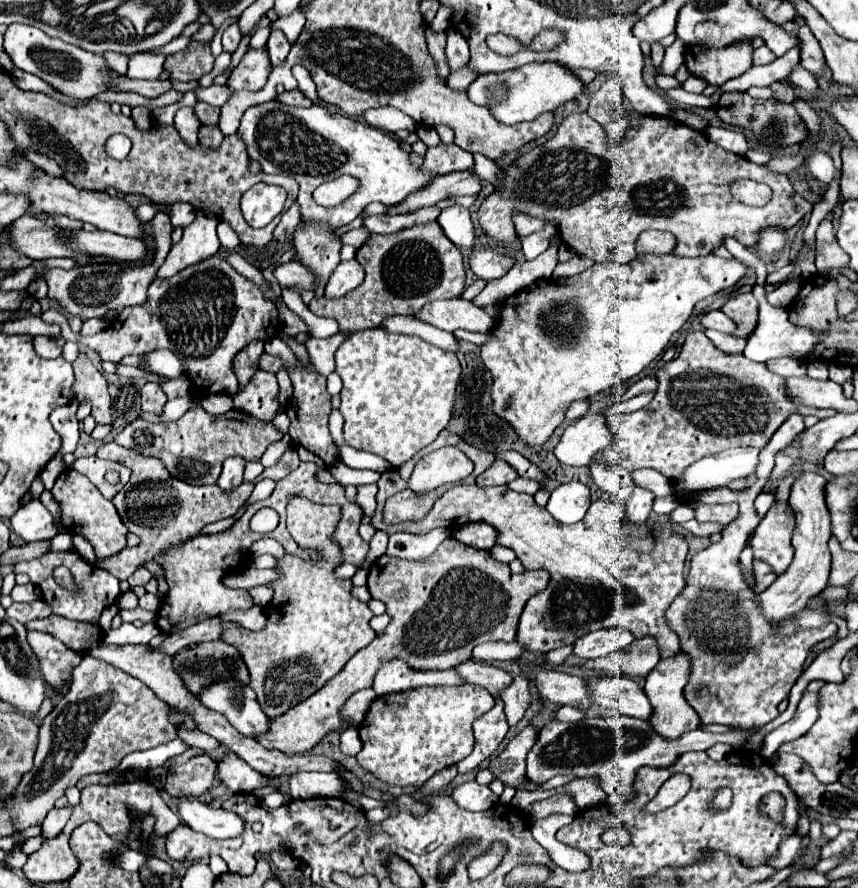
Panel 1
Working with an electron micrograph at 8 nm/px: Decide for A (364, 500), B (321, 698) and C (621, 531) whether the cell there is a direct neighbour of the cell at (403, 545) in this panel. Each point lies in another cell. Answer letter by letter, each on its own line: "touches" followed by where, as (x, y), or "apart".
A: apart
B: touches (421, 558)
C: touches (428, 532)

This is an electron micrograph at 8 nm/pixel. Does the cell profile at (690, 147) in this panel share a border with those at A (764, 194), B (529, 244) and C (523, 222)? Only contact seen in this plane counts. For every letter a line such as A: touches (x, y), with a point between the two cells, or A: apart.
A: touches (755, 181)
B: touches (556, 223)
C: touches (525, 213)

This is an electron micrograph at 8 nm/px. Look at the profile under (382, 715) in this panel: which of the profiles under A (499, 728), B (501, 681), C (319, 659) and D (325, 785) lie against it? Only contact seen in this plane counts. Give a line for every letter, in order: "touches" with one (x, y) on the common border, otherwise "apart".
A: touches (472, 732)
B: touches (483, 687)
C: apart
D: apart

